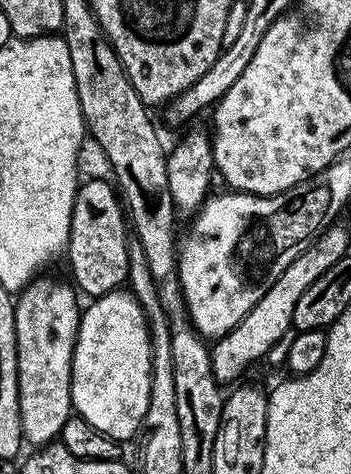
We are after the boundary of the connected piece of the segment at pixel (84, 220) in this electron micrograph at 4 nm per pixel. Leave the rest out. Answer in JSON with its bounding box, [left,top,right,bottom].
[66,180,130,299]

